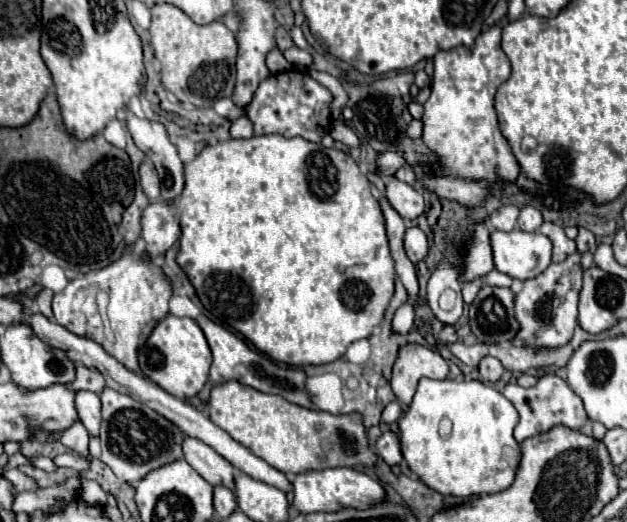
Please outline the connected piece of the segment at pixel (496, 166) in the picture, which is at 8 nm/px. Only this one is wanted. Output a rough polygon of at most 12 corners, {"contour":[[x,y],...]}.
{"contour":[[501,27],[433,57],[423,105],[439,199],[477,207],[519,165],[497,129]]}

